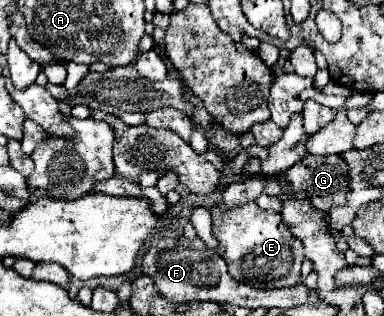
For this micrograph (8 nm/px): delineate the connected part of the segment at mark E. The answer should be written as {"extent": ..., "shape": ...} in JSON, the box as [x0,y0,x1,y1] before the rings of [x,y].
{"extent":[210,203,304,289],"shape":[[[216,203],[214,207],[210,207],[210,215],[212,235],[218,241],[216,253],[224,257],[224,261],[228,263],[228,273],[238,283],[258,289],[278,289],[296,285],[300,281],[304,247],[282,221],[280,213],[264,211],[256,203],[246,203],[232,209]]]}

